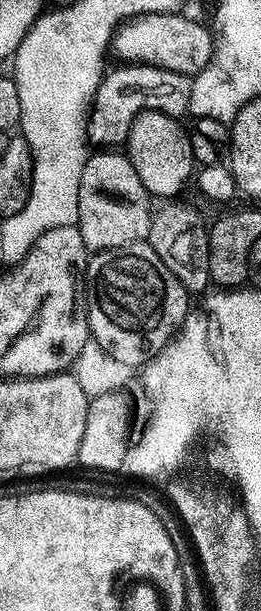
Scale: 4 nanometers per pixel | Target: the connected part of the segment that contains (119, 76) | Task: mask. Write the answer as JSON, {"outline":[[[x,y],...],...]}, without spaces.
{"outline":[[[149,63],[122,66],[126,67],[110,69],[103,74],[88,107],[86,137],[98,149],[114,149],[125,144],[132,121],[136,121],[142,111],[163,111],[165,115],[182,117],[190,110],[190,79],[187,76]]]}

